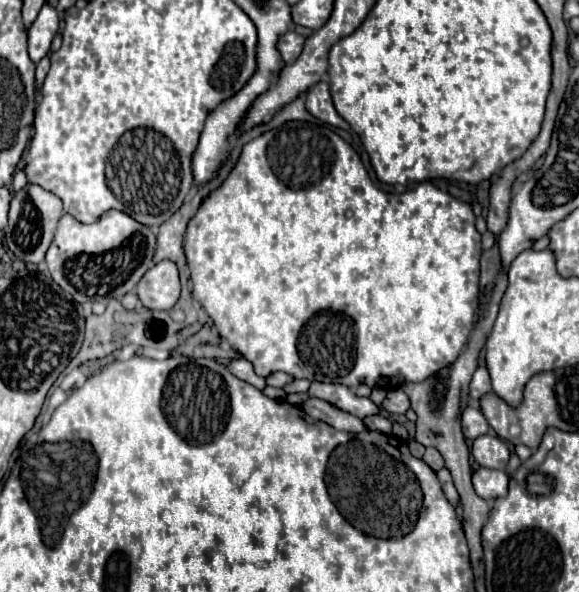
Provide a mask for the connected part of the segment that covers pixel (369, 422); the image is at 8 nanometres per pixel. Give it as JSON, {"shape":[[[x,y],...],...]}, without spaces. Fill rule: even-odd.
{"shape":[[[382,415],[368,416],[363,422],[369,430],[384,431],[384,434],[390,434],[392,431],[392,422]]]}

